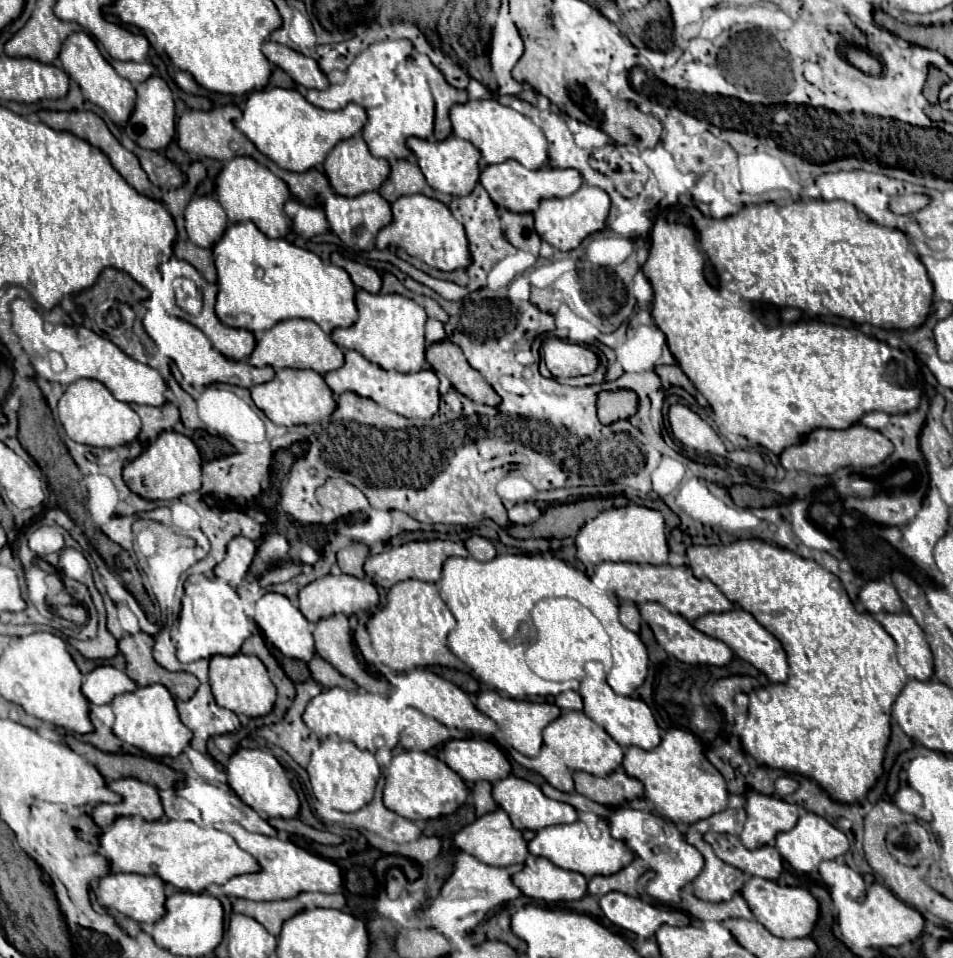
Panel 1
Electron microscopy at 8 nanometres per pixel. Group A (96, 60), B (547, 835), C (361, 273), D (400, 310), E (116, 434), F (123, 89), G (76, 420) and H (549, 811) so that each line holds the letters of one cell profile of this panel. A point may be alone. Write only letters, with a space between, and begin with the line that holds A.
A F
B
C
D
E G
H

